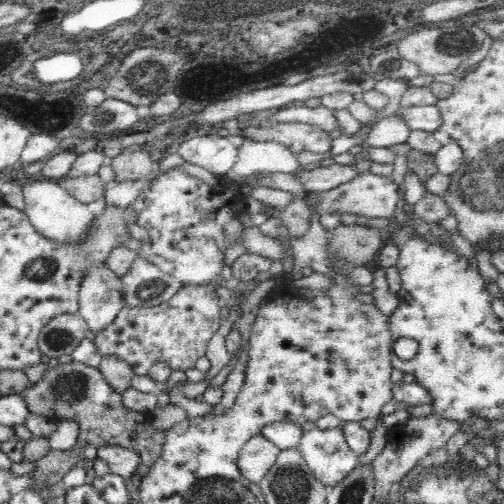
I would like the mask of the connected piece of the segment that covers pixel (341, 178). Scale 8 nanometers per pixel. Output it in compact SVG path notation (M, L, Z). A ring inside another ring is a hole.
M334 161L334 164L330 167L314 168L312 166L312 170L302 168L294 174L299 177L306 191L318 193L332 190L340 184L354 180L359 172L353 165L340 165Z

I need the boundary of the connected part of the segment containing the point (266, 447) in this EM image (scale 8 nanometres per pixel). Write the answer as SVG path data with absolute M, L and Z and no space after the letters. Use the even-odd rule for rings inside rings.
M261 434L248 439L239 452L237 465L240 472L250 482L256 482L268 474L270 468L274 466L281 449L273 442L264 438Z

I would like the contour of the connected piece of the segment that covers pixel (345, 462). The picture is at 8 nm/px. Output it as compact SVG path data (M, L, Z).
M341 425L325 430L316 426L312 430L304 430L297 449L308 463L309 468L313 470L316 480L329 488L342 482L356 468L356 464L359 464L359 455L348 446Z

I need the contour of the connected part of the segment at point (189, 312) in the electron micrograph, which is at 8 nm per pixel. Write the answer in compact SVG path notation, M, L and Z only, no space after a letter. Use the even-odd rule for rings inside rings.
M189 285L183 286L169 302L162 305L126 306L108 329L94 333L92 339L103 357L116 355L122 358L132 365L135 375L148 375L158 361L168 363L172 372L186 372L207 353L208 342L220 329L223 319L224 310L216 287Z

